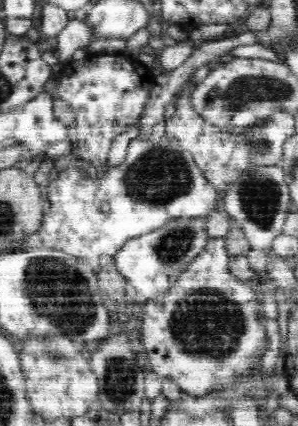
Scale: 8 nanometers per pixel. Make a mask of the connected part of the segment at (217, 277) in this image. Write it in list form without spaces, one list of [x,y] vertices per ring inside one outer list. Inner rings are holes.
[[[224,237],[210,238],[205,250],[177,277],[175,284],[159,294],[159,298],[149,299],[142,308],[141,340],[151,362],[149,366],[155,374],[168,377],[187,394],[209,394],[257,372],[261,356],[267,350],[267,332],[259,322],[259,314],[263,316],[263,304],[249,284],[231,274],[231,258]]]

